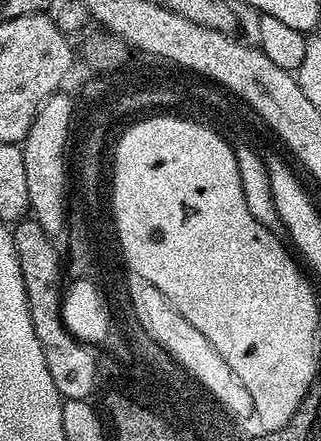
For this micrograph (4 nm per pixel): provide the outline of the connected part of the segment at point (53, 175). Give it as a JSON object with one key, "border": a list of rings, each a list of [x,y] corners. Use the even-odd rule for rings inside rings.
{"border":[[[54,94],[42,104],[20,145],[23,154],[23,170],[27,170],[27,198],[32,219],[57,238],[67,228],[67,193],[69,176],[65,173],[65,143],[70,143],[70,129],[75,107],[67,97]]]}

